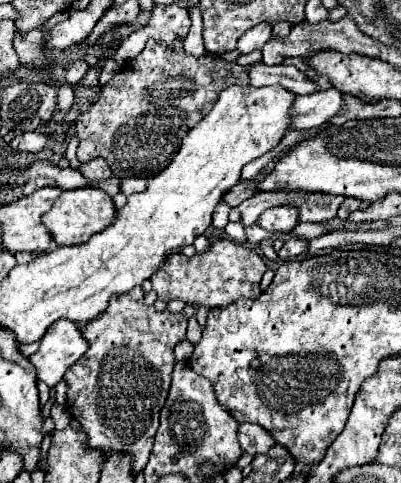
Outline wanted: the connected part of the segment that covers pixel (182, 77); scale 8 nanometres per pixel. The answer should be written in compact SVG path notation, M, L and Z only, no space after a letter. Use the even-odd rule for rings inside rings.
M149 40L143 52L135 60L129 60L125 68L103 86L99 100L89 108L89 112L79 116L75 124L79 162L87 164L93 158L105 158L113 174L119 178L149 178L159 174L173 160L185 132L207 114L207 104L215 104L219 92L231 82L249 82L247 68L211 54L201 58L189 56L183 50L183 40L175 40L169 46Z

